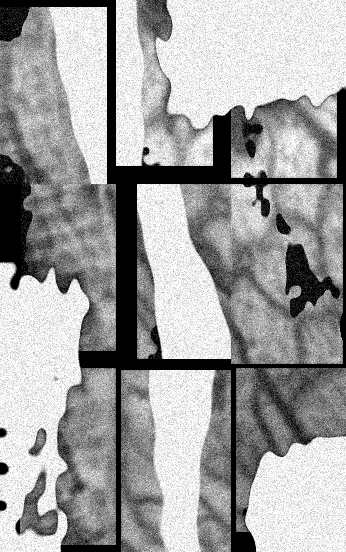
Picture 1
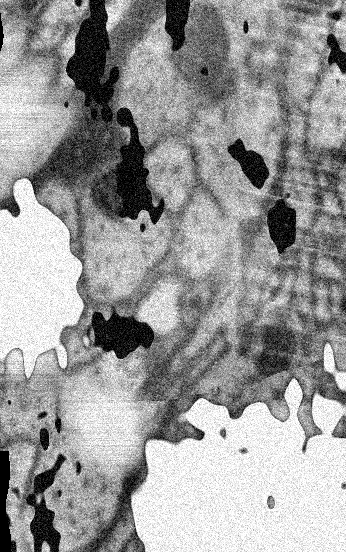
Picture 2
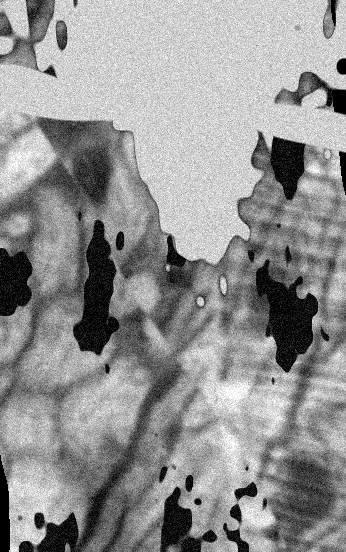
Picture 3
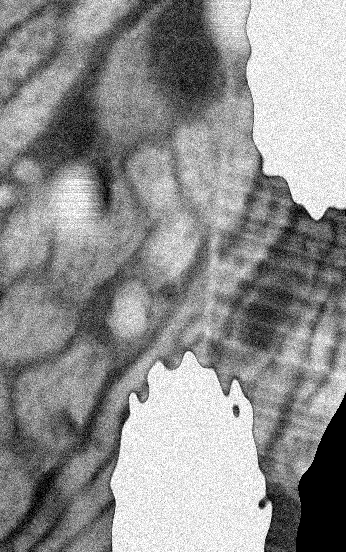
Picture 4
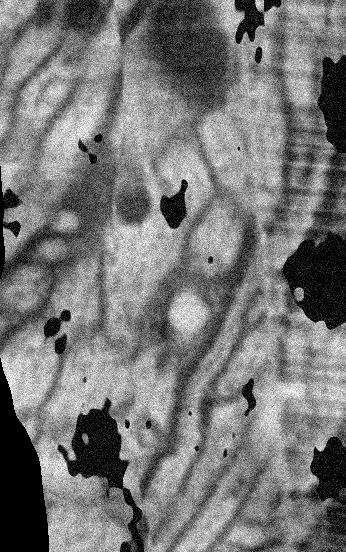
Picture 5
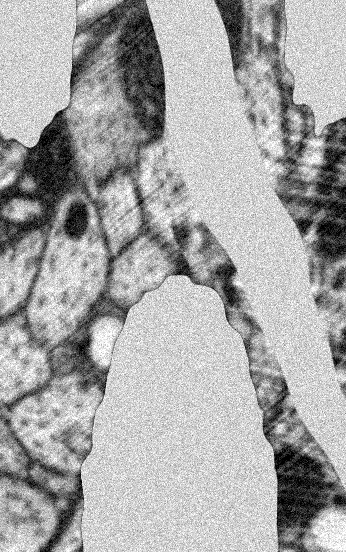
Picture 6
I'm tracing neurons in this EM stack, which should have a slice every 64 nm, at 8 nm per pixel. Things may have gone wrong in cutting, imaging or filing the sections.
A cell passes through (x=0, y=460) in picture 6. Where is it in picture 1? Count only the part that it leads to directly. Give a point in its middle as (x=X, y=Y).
(x=325, y=346)

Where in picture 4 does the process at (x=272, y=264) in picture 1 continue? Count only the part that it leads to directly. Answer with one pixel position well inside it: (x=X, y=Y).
(x=30, y=324)

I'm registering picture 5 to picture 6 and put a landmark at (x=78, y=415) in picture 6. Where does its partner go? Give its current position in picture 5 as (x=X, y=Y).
(x=150, y=404)

